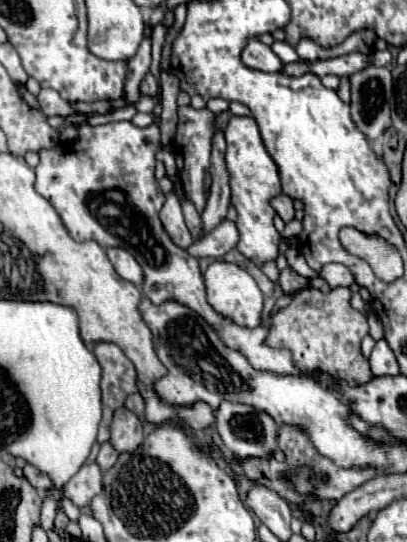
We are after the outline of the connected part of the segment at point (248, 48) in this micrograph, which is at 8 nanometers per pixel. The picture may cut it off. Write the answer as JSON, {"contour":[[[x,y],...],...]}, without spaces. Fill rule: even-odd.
{"contour":[[[252,38],[244,46],[242,62],[252,70],[262,70],[262,72],[280,72],[282,68],[280,58],[270,50],[270,46],[262,44],[258,38]]]}

